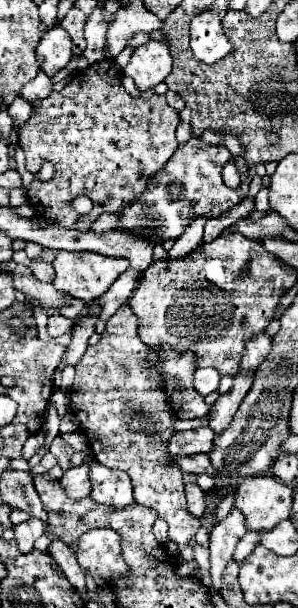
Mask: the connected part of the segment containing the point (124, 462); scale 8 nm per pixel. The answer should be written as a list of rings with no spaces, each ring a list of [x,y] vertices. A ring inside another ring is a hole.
[[[124,302],[106,322],[100,342],[90,346],[76,364],[70,408],[94,458],[102,466],[122,470],[132,478],[136,502],[156,510],[168,522],[168,538],[180,546],[180,558],[192,562],[194,556],[188,540],[196,534],[200,520],[186,510],[182,472],[172,464],[172,456],[168,454],[168,440],[176,432],[172,426],[176,416],[168,408],[162,380],[158,354],[140,340],[138,318],[130,304]]]

